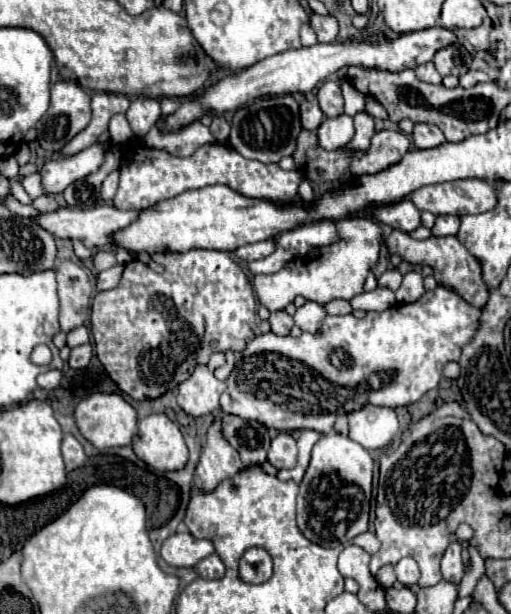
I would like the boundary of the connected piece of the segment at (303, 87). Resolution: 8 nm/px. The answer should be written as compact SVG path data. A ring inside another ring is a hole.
M427 28L419 32L401 34L399 38L381 38L377 42L329 42L329 44L315 44L309 48L299 50L287 50L275 56L269 56L233 76L223 78L209 90L205 90L199 100L185 102L177 108L175 114L161 118L159 126L165 132L181 128L181 124L189 124L193 120L199 120L207 112L223 114L227 110L237 110L239 106L245 106L249 100L261 98L261 96L279 96L279 94L307 94L311 92L319 82L327 80L327 76L349 68L349 66L361 66L361 68L375 68L375 70L389 70L389 72L401 72L407 68L415 68L419 64L427 64L433 60L435 52L441 48L447 48L451 44L457 44L459 38L453 30L447 28Z

